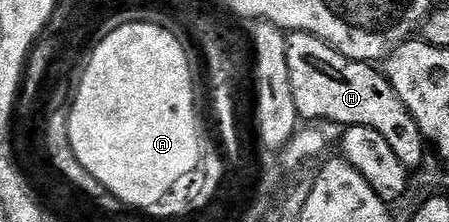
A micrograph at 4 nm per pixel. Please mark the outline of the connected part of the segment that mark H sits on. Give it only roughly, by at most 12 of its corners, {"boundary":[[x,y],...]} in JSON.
{"boundary":[[287,38],[302,119],[375,128],[405,167],[424,136],[376,65]]}

